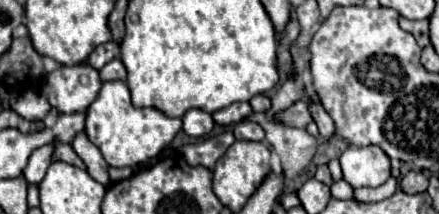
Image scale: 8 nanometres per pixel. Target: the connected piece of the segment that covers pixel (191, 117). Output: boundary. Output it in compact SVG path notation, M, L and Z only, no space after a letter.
M190 109L182 117L182 121L184 121L184 133L190 135L190 137L196 137L196 139L208 135L212 131L212 127L214 127L212 115L202 111L202 109Z

